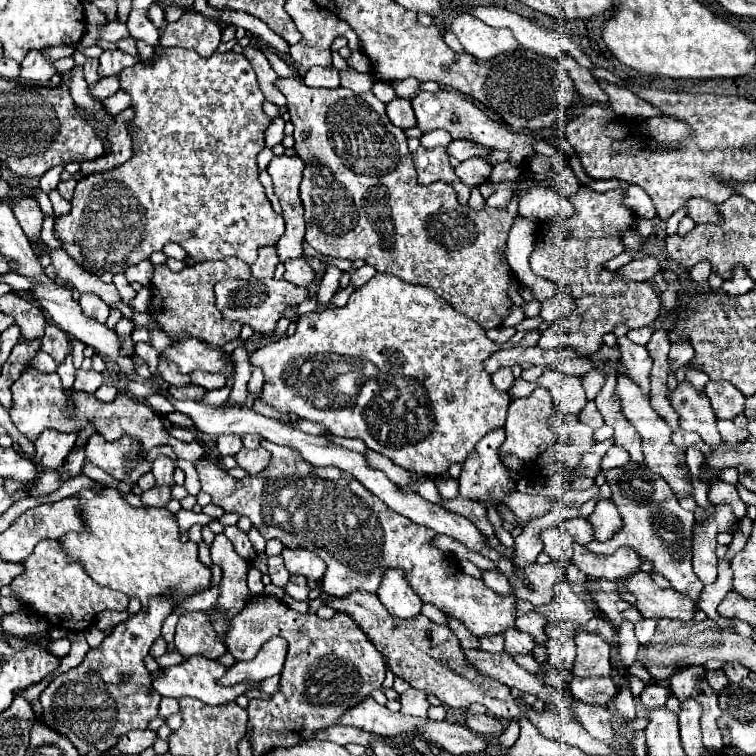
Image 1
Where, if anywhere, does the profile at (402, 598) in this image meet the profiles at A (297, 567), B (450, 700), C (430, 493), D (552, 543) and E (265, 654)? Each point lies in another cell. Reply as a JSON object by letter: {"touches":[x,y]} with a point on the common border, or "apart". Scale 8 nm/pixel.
{"A":"apart","B":{"touches":[391,613]},"C":"apart","D":"apart","E":"apart"}

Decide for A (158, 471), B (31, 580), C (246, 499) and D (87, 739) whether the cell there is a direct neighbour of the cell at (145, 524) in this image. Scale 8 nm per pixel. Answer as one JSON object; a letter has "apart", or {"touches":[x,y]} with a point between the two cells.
{"A":"apart","B":{"touches":[87,573]},"C":"apart","D":{"touches":[156,595]}}

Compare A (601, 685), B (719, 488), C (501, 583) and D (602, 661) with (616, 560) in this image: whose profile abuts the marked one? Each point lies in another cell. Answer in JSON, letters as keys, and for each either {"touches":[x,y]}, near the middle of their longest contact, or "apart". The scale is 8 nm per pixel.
{"A":"apart","B":"apart","C":"apart","D":"apart"}

